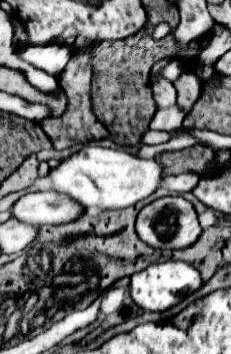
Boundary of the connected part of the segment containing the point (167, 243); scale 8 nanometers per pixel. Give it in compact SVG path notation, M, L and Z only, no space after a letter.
M168 195L142 207L136 217L136 233L146 245L154 249L186 249L188 245L198 241L198 237L202 235L202 225L190 201L186 201L182 195Z

